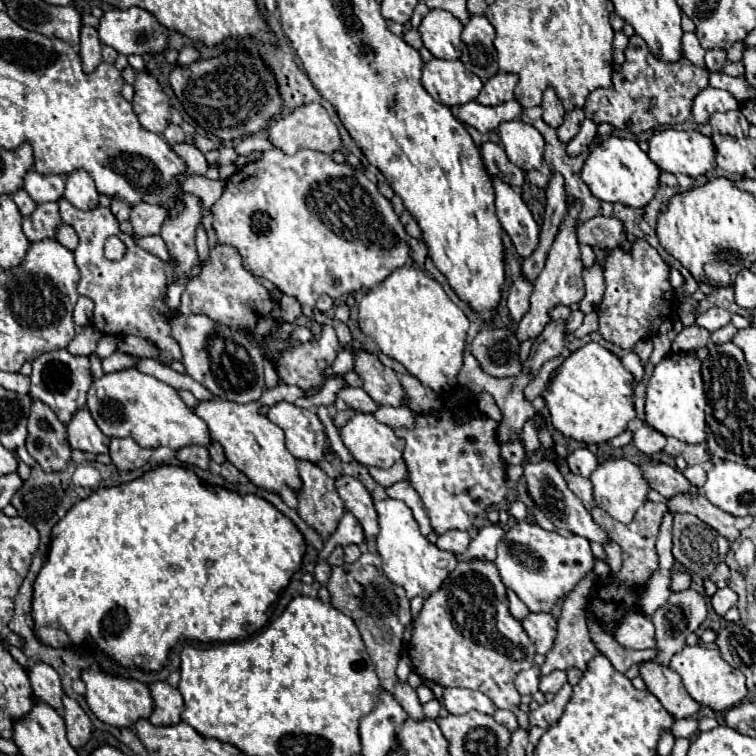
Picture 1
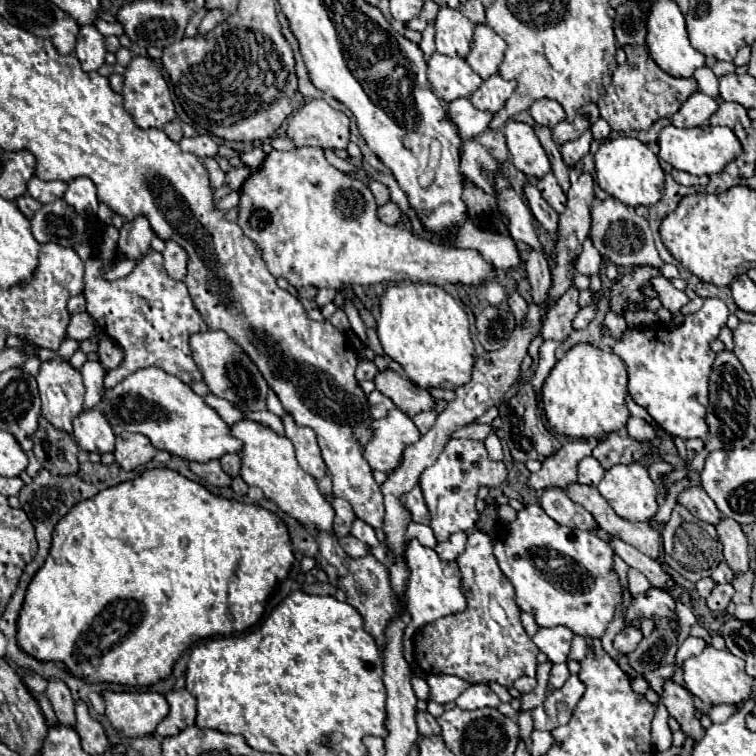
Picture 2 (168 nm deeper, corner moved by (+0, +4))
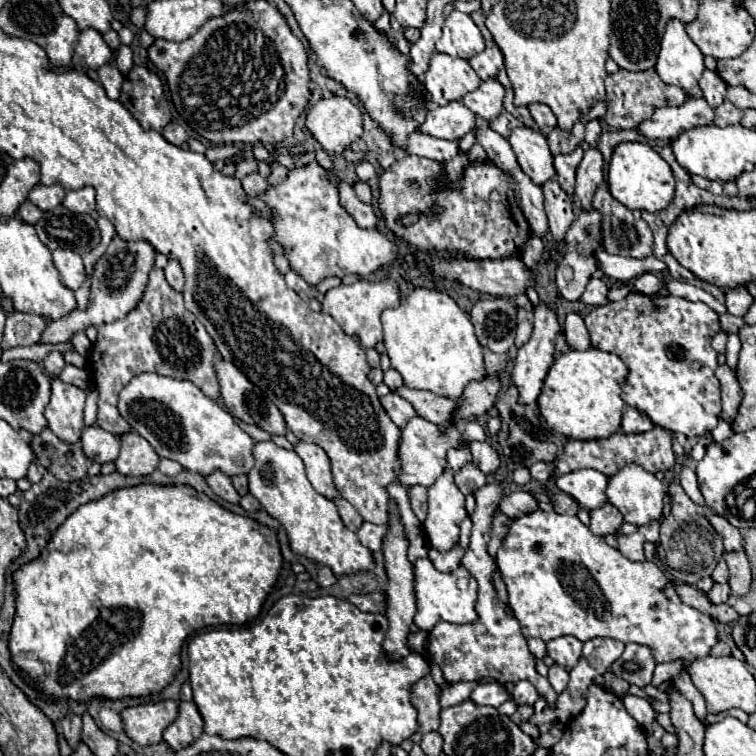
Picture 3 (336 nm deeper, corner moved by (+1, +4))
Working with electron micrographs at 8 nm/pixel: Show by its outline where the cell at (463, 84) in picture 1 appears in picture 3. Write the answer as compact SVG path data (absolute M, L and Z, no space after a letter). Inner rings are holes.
M436 52L426 70L424 88L432 102L444 106L452 100L462 100L468 92L474 92L480 82L480 76L466 60Z

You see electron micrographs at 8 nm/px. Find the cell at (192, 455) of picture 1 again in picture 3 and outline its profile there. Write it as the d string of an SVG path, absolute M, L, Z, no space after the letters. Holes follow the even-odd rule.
M214 470L212 474L208 474L208 476L206 476L206 482L208 482L208 486L210 486L220 498L224 498L224 500L228 500L228 502L232 502L232 504L240 500L240 494L236 492L236 488L234 488L232 482L230 482L230 476L222 474L220 470Z

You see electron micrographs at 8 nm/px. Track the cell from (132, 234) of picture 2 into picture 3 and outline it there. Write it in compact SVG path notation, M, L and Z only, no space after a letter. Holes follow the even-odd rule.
M114 236L106 254L94 264L94 274L92 274L92 292L90 292L90 302L84 310L72 310L68 316L62 316L60 320L52 320L46 330L42 332L38 344L66 344L72 342L74 334L86 332L88 326L100 326L102 322L114 322L118 318L124 318L140 300L146 282L148 282L148 272L154 264L156 250L148 240L136 240L128 242L122 240L120 236Z

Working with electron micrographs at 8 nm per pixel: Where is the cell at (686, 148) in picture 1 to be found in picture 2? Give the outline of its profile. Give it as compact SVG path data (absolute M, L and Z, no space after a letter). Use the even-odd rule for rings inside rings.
M665 126L659 136L659 158L669 162L673 168L695 174L711 176L725 170L725 166L743 154L743 144L731 128L723 126L695 126L695 128L675 128Z

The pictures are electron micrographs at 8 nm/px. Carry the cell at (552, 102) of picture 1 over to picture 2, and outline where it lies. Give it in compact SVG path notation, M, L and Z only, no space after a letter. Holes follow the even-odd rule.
M537 100L533 102L529 112L537 124L547 126L547 128L555 128L559 122L565 120L565 112L561 104L555 100Z

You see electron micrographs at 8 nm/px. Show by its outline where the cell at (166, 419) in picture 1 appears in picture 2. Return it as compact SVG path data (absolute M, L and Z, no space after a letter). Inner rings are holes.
M145 368L127 376L103 394L101 408L115 432L127 430L143 434L157 450L167 450L169 454L189 462L221 460L225 454L243 452L243 442L231 436L223 418L207 406L205 400L191 390L191 386L161 368Z

